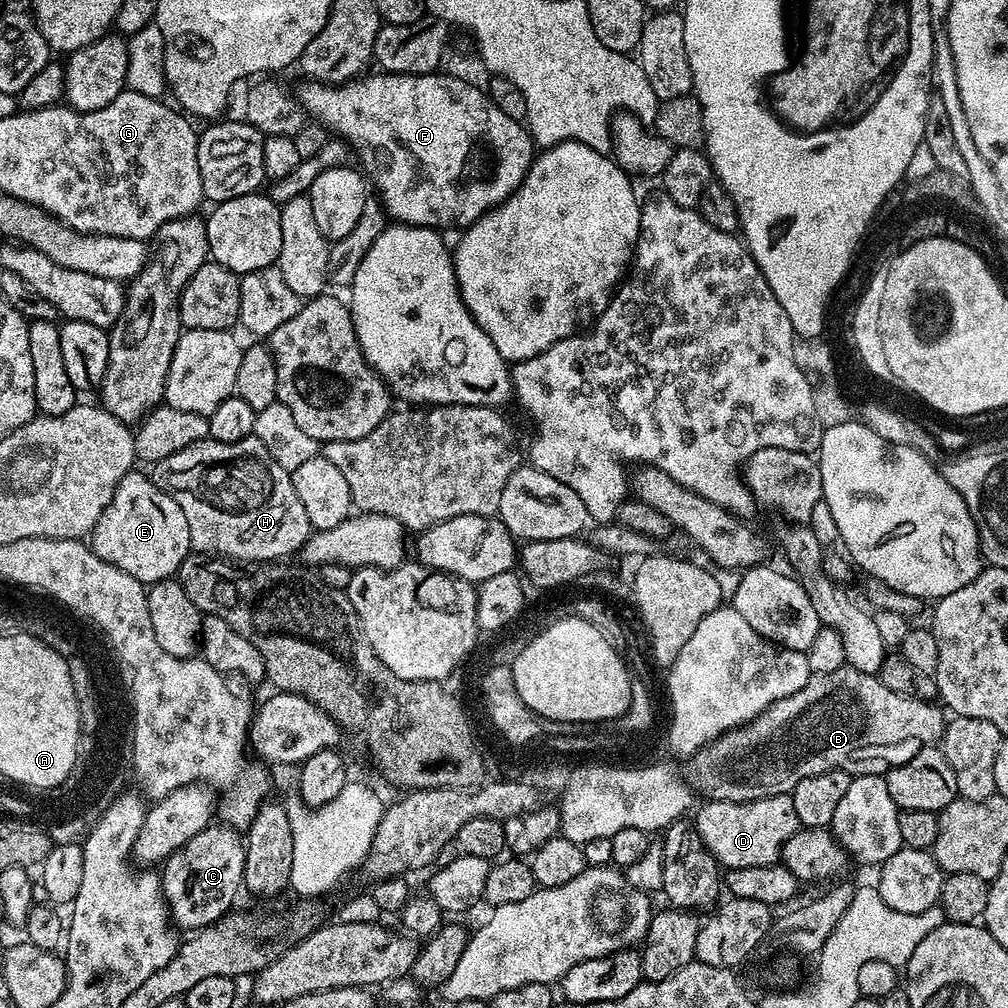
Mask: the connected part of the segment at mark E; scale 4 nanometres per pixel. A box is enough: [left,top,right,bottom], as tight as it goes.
[90,470,193,586]

